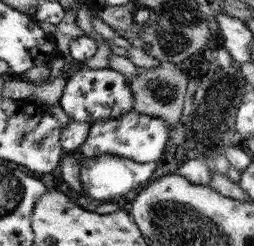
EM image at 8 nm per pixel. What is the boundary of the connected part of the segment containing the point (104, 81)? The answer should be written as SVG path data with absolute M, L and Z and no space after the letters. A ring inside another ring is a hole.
M80 68L67 77L58 105L69 119L77 122L91 124L97 120L119 118L133 110L132 94L125 78L120 72L109 68Z

